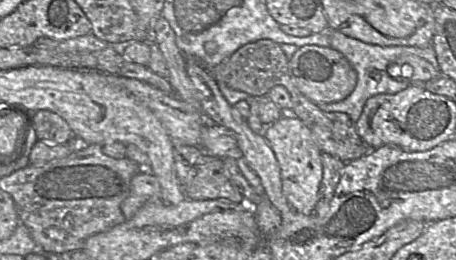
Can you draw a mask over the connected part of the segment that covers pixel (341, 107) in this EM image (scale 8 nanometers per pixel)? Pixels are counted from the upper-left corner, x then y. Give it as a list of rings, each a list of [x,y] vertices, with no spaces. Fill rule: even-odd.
[[[331,30],[331,48],[339,51],[352,65],[357,73],[357,85],[354,91],[344,100],[334,103],[320,103],[318,107],[325,112],[345,113],[355,122],[361,116],[369,98],[378,94],[395,94],[410,87],[409,80],[398,80],[387,72],[389,65],[398,57],[407,54],[417,55],[438,66],[436,53],[432,45],[421,48],[417,46],[380,46],[368,44],[345,34]]]

